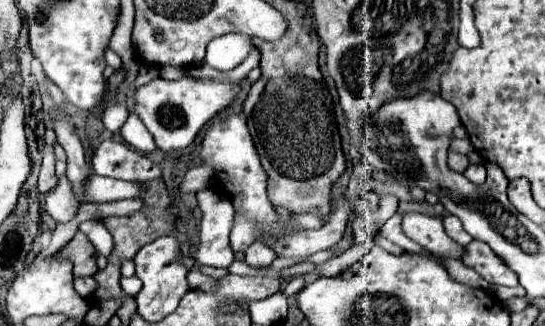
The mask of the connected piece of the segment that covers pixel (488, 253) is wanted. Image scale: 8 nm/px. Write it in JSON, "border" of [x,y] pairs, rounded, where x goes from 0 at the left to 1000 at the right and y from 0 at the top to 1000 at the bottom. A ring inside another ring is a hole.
{"border":[[[866,733],[859,752],[859,776],[851,782],[848,801],[851,801],[851,813],[866,819],[899,874],[928,874],[928,880],[950,874],[947,837],[939,825],[932,825],[928,807],[892,745]]]}

